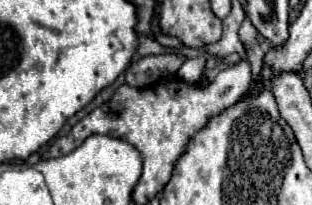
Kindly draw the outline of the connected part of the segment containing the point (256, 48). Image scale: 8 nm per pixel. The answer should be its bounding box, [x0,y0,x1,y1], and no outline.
[239,18,264,84]

